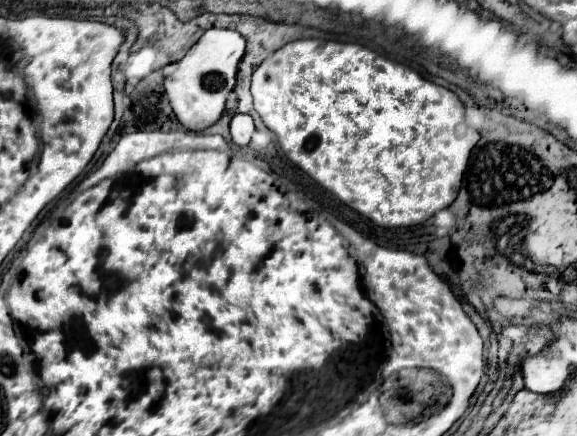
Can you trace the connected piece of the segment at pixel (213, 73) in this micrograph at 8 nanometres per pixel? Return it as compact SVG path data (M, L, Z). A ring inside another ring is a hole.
M211 28L207 30L199 42L195 42L187 54L171 64L171 72L163 82L165 96L169 98L169 104L179 118L179 122L187 130L205 130L207 126L215 124L223 110L227 94L235 86L237 76L237 64L245 54L245 38L235 30L223 30L223 28Z

